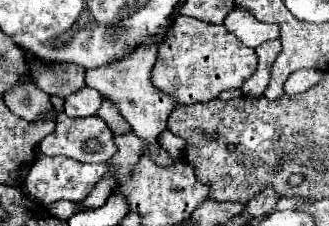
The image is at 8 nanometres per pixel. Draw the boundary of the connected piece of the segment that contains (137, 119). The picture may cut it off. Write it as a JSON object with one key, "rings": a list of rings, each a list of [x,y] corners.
{"rings":[[[140,46],[136,52],[112,62],[110,66],[98,66],[86,70],[86,86],[98,90],[102,96],[116,102],[120,114],[132,126],[132,130],[144,138],[152,148],[154,162],[172,162],[172,158],[158,146],[158,134],[166,128],[166,120],[174,110],[174,98],[164,92],[158,92],[150,82],[150,72],[156,62],[158,46]]]}

